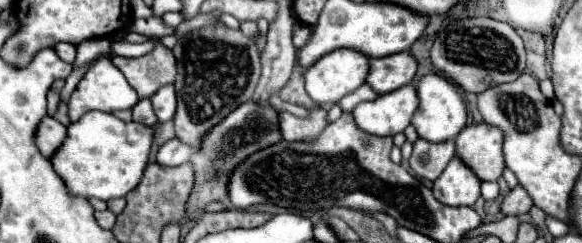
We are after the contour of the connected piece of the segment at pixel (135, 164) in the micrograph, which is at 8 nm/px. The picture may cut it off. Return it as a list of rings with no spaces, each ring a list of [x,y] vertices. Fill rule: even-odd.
[[[87,112],[79,122],[67,126],[67,136],[49,162],[71,196],[111,200],[125,196],[139,184],[149,160],[151,140],[153,128],[149,126],[123,122],[107,112]]]

